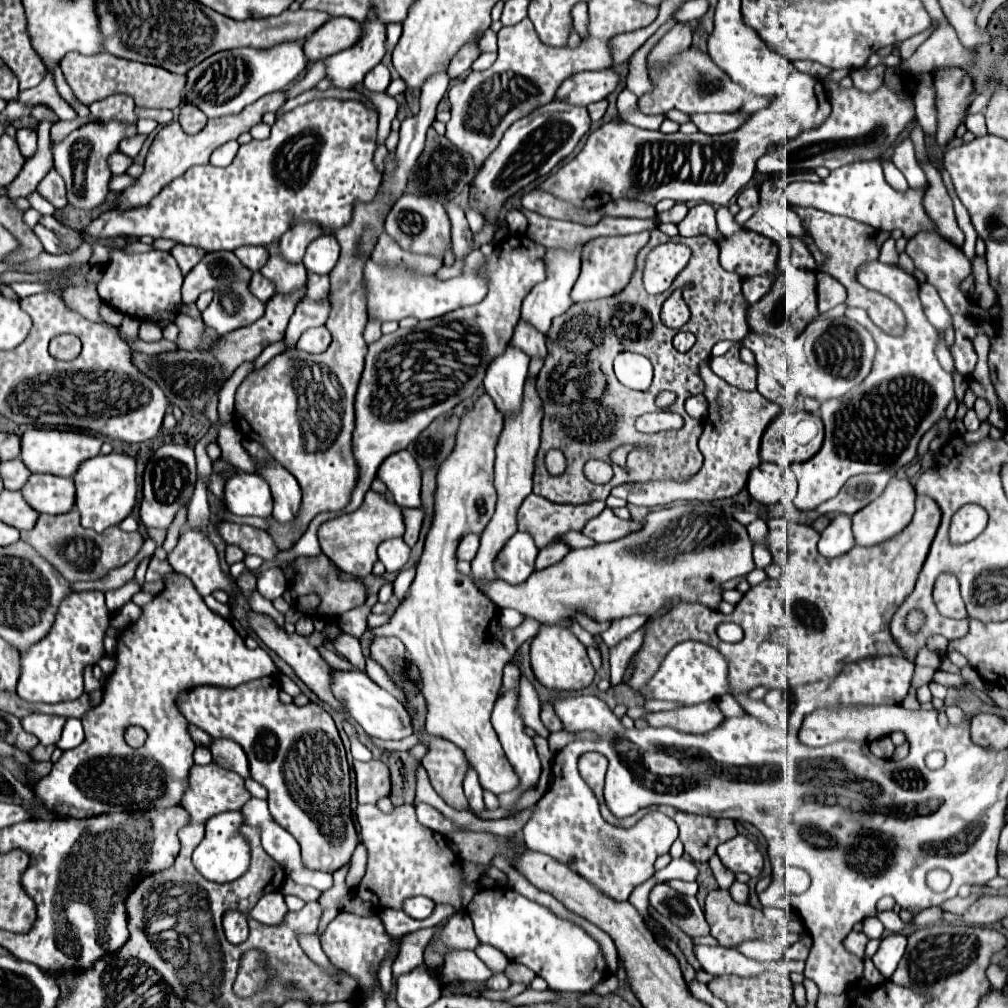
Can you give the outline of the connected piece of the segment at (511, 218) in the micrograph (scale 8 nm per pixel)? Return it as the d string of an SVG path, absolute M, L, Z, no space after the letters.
M509 210L505 220L509 222L509 230L511 232L521 232L523 234L527 230L527 218L519 210Z

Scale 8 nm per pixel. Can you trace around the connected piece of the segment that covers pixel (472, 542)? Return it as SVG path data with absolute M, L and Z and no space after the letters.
M467 534L457 548L457 556L459 556L459 560L471 562L475 558L477 550L479 550L479 534Z

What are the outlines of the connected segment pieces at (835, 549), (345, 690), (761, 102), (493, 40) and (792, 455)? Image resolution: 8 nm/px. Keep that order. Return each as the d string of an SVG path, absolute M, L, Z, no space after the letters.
M835 516L831 524L821 532L819 540L819 554L825 558L843 556L853 548L853 532L851 532L851 518L849 516Z
M335 670L333 694L343 700L349 716L371 736L381 740L401 740L413 734L413 724L409 712L399 700L395 700L387 690L377 686L365 672L341 672Z
M755 97L749 100L739 112L747 112L747 114L751 114L751 112L755 112L755 110L760 110L765 106L769 105L769 97Z
M493 30L485 32L485 36L481 38L479 42L479 50L485 54L485 52L495 52L497 50L497 34Z
M781 412L765 430L761 440L761 458L765 462L775 462L781 468L789 468L793 462L809 460L817 450L820 450L824 440L824 426L819 416L809 412Z

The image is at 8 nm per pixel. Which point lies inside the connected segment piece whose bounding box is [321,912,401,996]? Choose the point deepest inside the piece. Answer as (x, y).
(357, 945)

